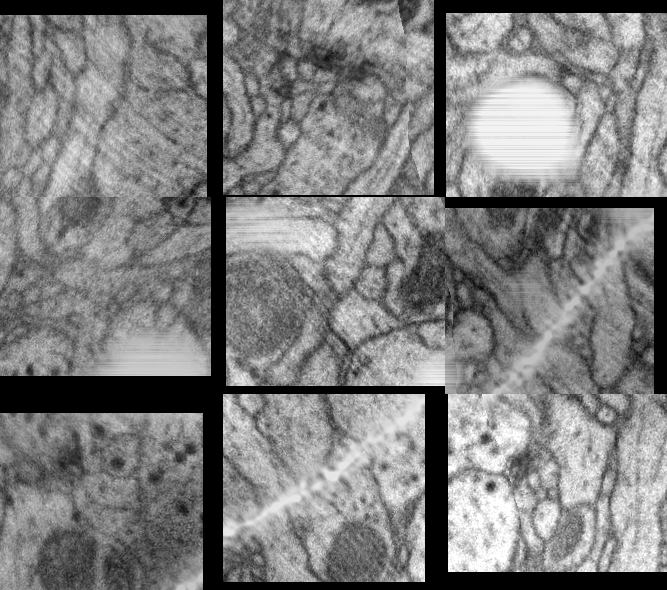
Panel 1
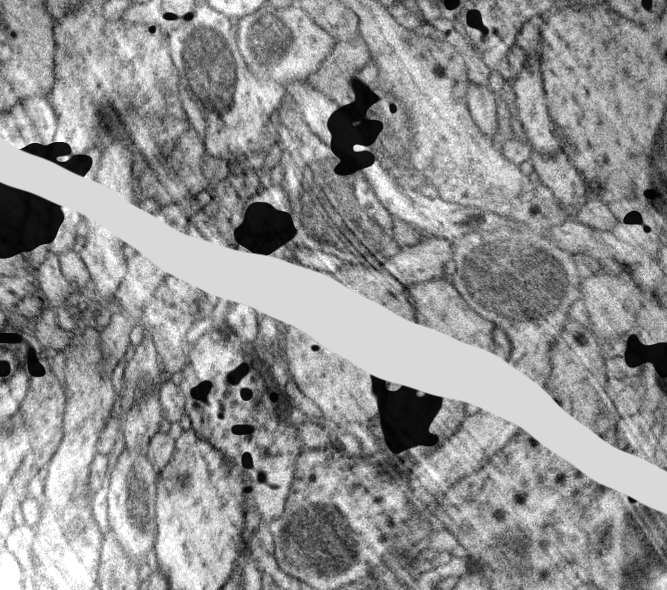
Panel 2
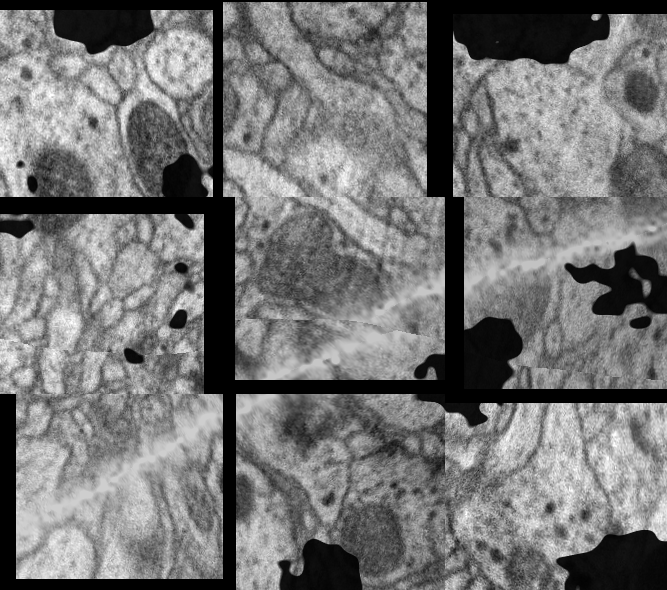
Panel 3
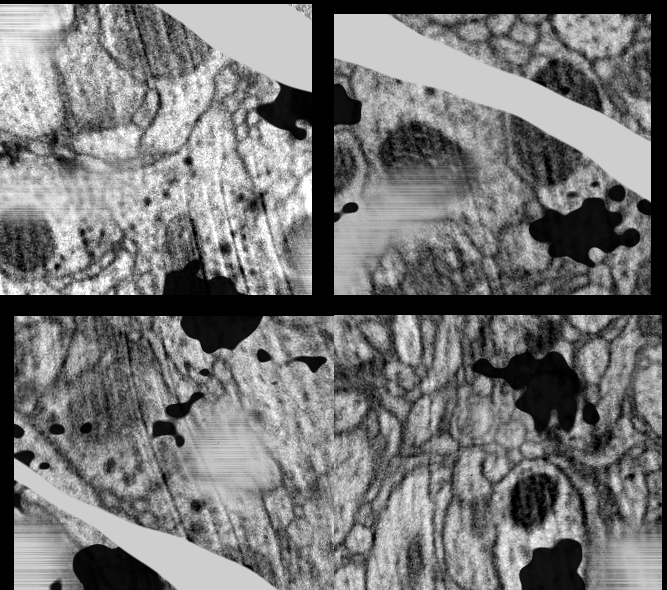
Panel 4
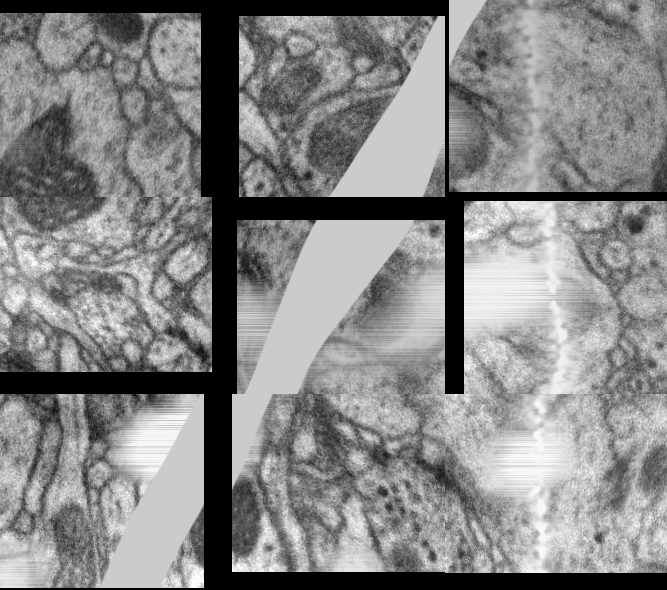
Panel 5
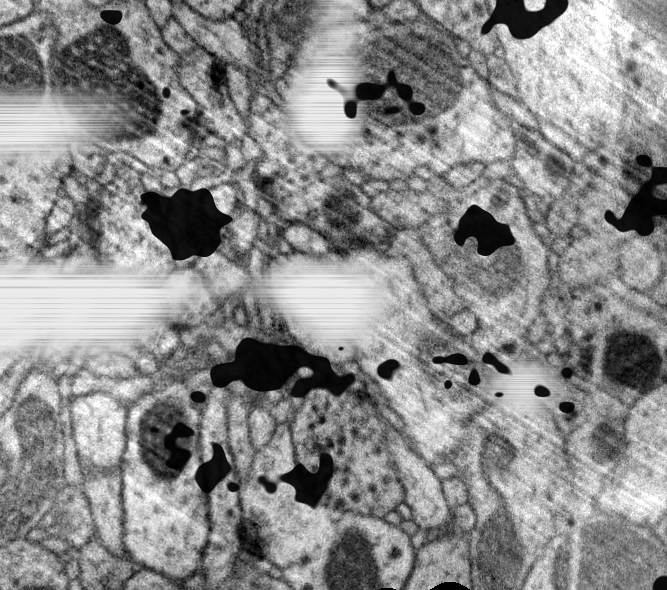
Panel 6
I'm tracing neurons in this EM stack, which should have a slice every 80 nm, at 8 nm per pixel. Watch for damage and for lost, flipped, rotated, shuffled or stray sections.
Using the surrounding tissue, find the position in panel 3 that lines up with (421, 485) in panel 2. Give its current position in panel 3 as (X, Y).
(447, 500)

